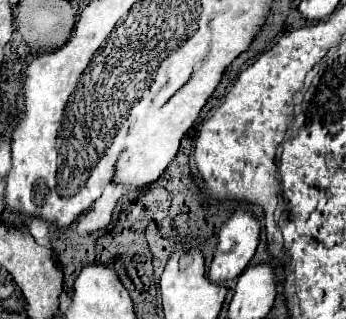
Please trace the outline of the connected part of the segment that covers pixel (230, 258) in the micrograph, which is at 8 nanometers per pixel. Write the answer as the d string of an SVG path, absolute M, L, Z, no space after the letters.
M237 211L223 225L219 243L209 267L209 279L213 283L225 283L237 279L249 265L259 245L259 223L251 213Z

